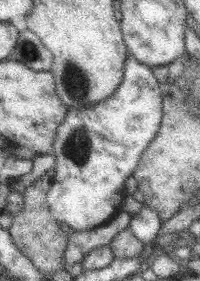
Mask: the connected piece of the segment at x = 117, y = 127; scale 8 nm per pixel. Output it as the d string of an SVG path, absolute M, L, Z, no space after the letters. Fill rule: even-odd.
M129 53L121 80L118 89L108 99L82 109L70 108L58 126L52 144L51 154L56 157L56 174L51 178L47 204L53 218L73 231L89 231L103 226L121 210L127 196L124 181L136 171L142 154L156 137L162 123L164 88L158 83L153 67L140 63Z

